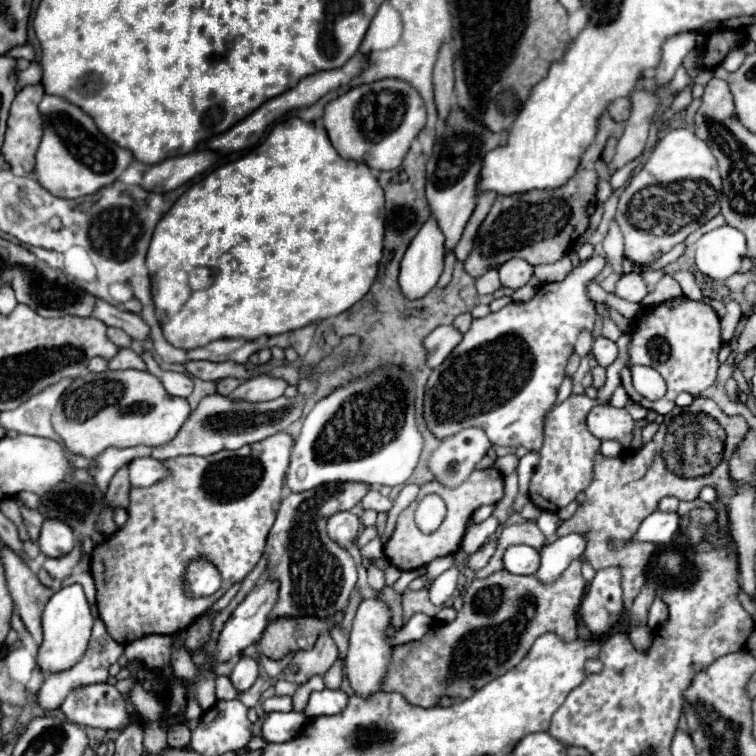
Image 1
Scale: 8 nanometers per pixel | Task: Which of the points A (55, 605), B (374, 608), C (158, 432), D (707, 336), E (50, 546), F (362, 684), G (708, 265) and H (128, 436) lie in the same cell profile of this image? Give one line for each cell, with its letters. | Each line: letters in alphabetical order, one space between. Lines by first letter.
A
B F
C H
D
E
G

